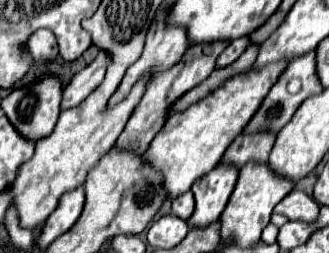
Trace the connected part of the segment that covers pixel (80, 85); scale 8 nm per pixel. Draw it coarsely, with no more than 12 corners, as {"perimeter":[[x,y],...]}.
{"perimeter":[[111,53],[93,63],[65,87],[61,109],[79,105],[105,77]]}

